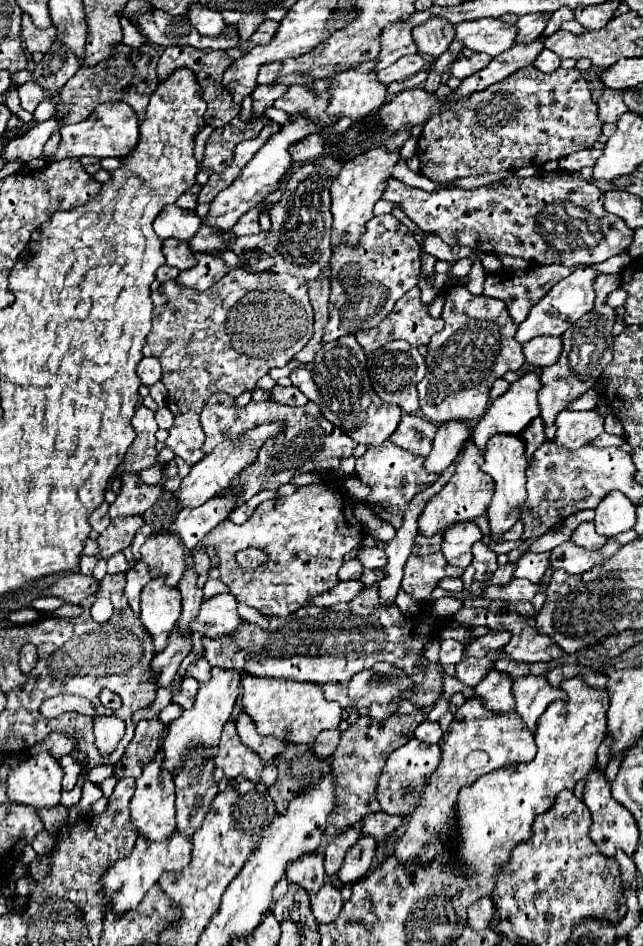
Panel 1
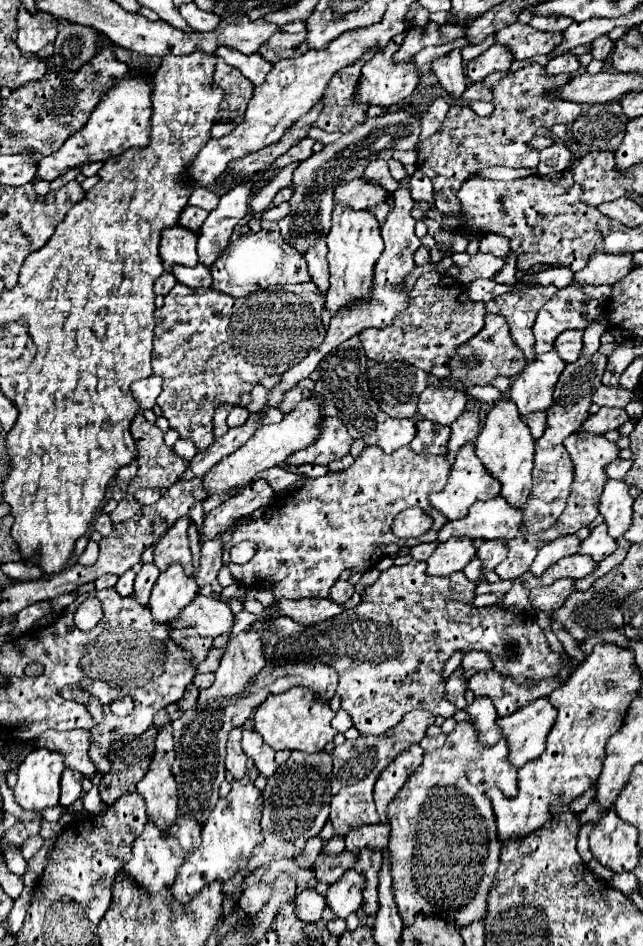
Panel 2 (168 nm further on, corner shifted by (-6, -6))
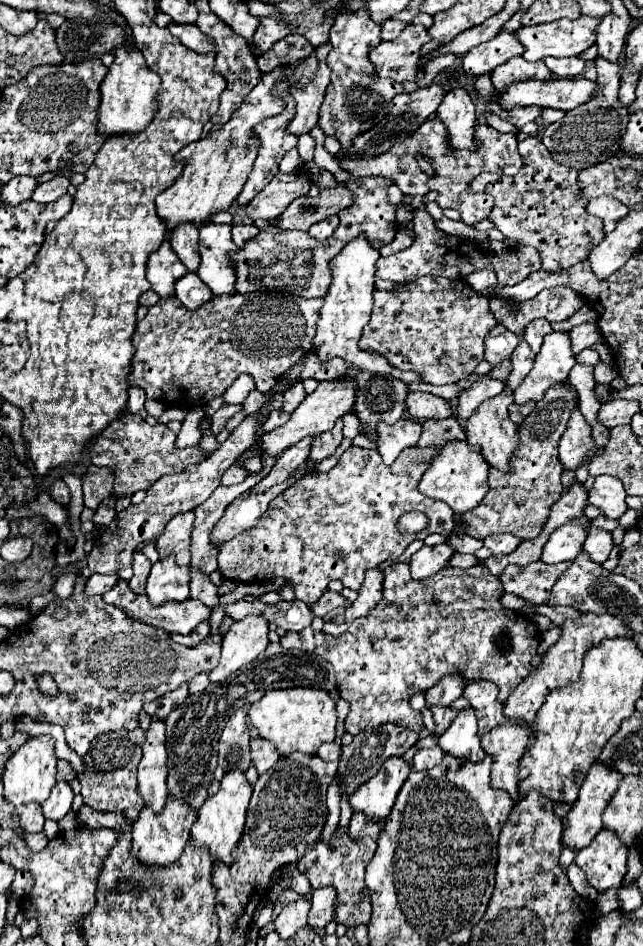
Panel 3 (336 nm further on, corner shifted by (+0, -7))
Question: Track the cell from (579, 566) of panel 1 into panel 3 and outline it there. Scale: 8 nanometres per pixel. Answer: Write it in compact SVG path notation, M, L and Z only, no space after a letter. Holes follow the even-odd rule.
M535 561L525 567L509 565L499 575L499 581L503 583L505 593L513 593L515 597L521 597L531 605L543 605L549 601L551 585L555 585L567 565L567 561L555 565L547 565L543 561Z

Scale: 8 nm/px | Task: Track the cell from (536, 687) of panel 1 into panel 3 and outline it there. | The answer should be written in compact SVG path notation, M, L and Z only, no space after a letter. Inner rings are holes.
M501 723L499 727L491 729L491 733L485 733L481 737L483 751L493 759L491 787L507 791L515 803L523 799L523 795L519 793L521 769L517 767L517 763L519 757L523 755L523 749L527 749L529 745L531 733L533 731L529 723L527 725Z

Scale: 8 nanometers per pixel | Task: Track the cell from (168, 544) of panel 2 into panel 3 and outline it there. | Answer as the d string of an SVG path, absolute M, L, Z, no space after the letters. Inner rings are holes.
M193 511L179 513L173 517L163 535L157 539L157 551L161 557L167 557L175 553L177 565L189 565L189 541L191 541L191 525L193 525Z

